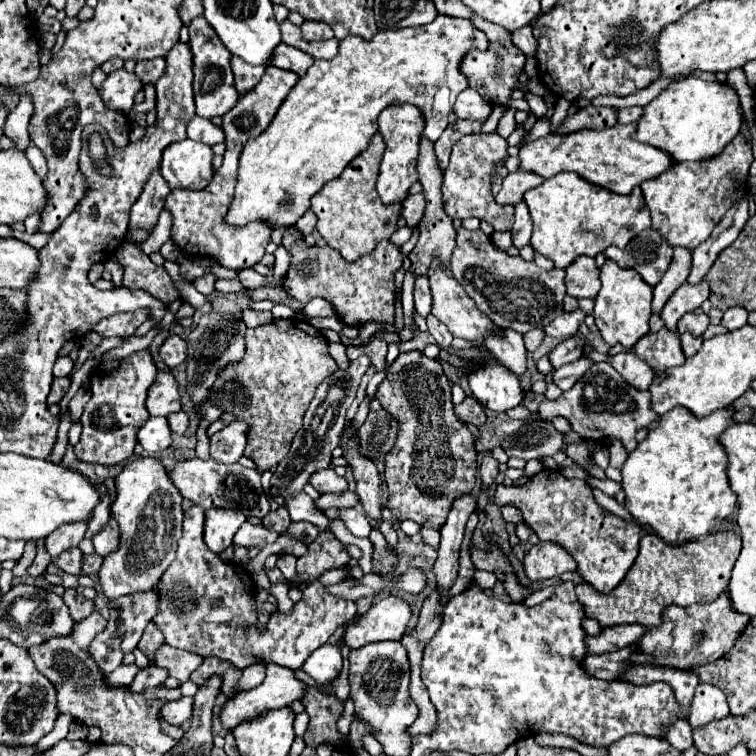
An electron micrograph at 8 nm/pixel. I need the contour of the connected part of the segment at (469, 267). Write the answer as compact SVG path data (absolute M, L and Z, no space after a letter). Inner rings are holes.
M458 229L456 247L452 251L452 273L456 281L464 287L476 307L488 315L498 327L510 327L518 333L526 333L534 327L546 327L562 311L562 299L566 295L564 271L552 269L542 271L536 263L528 263L522 257L510 257L496 249L488 235L480 229L468 231ZM528 311L528 315L526 315Z

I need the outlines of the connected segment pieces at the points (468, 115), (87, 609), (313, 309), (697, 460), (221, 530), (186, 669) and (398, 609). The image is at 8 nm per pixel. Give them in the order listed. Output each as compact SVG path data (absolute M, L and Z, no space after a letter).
M464 89L456 99L456 105L452 111L454 115L458 115L458 119L472 119L472 121L484 123L490 117L492 107L474 89Z
M66 589L64 593L64 603L70 609L70 615L74 621L82 621L86 619L92 611L94 611L94 601L84 599L82 595L78 595L74 589Z
M320 297L312 299L310 303L306 303L304 309L302 309L302 313L306 317L334 317L336 315L334 307L326 299L320 299Z
M676 407L660 417L658 427L652 429L632 453L628 453L628 459L622 465L620 485L626 493L624 507L632 515L634 523L642 527L648 525L668 545L680 545L708 535L720 521L724 521L736 509L736 493L732 493L726 475L728 457L718 443L718 435L734 423L732 415L734 413L730 409L718 409L716 413L698 419L688 409Z
M208 509L204 529L204 541L208 549L214 553L222 553L226 547L230 547L234 533L244 521L246 515L238 509Z
M166 643L160 649L156 649L156 657L154 657L154 665L166 669L170 677L176 677L180 683L188 681L192 671L196 671L200 663L202 663L202 657L198 657L196 653L186 653Z
M382 597L360 617L360 621L346 627L344 643L350 649L360 649L374 641L396 639L400 641L406 633L406 623L412 617L412 609L398 597Z

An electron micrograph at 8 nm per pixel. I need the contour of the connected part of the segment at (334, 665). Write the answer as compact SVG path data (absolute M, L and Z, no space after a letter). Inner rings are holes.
M324 643L306 659L302 669L320 685L332 681L342 669L342 653L338 643Z

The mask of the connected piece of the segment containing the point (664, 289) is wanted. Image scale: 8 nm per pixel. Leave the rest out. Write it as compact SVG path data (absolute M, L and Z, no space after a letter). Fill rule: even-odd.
M674 247L672 263L670 263L668 271L664 273L662 281L654 287L654 301L652 301L654 313L660 313L664 303L668 301L668 297L676 291L676 287L686 281L690 267L692 267L692 251L684 249L684 247Z

